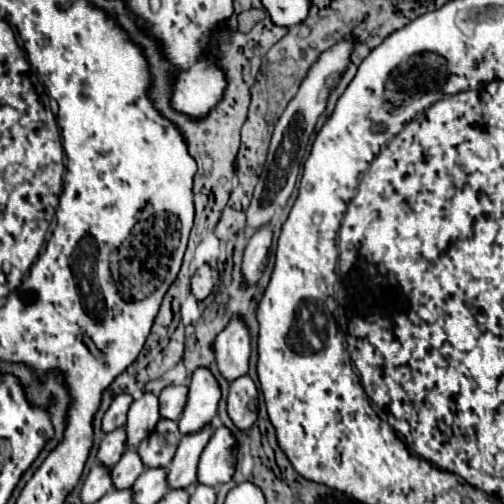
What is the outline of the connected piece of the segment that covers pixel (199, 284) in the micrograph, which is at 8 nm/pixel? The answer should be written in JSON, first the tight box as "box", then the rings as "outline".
{"box":[190,266,212,302],"outline":[[[200,266],[190,280],[190,292],[198,302],[202,302],[210,294],[210,290],[212,290],[212,270],[208,266]]]}

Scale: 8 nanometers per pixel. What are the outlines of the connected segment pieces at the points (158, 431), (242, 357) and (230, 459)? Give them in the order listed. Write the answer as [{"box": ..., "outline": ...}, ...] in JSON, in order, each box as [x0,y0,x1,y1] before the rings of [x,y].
[{"box":[138,420,182,468],"outline":[[[160,420],[156,428],[150,432],[150,438],[138,446],[138,456],[142,458],[142,464],[146,468],[166,468],[178,448],[182,434],[178,434],[176,422]]]},{"box":[214,318,250,382],"outline":[[[234,318],[234,322],[230,322],[230,326],[222,330],[222,334],[218,334],[214,342],[214,354],[218,372],[228,382],[234,382],[248,372],[250,336],[246,324],[240,318]]]},{"box":[198,426,234,486],"outline":[[[220,426],[206,444],[200,464],[198,482],[206,486],[218,486],[230,482],[234,474],[234,436],[226,426]]]}]

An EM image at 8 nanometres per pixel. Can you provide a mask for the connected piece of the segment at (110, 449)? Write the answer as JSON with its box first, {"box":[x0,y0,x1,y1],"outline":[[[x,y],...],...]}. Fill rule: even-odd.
{"box":[98,430,126,468],"outline":[[[114,430],[110,434],[104,434],[102,442],[100,442],[100,448],[98,448],[98,462],[100,466],[104,468],[112,468],[120,456],[124,454],[126,450],[126,430]]]}

